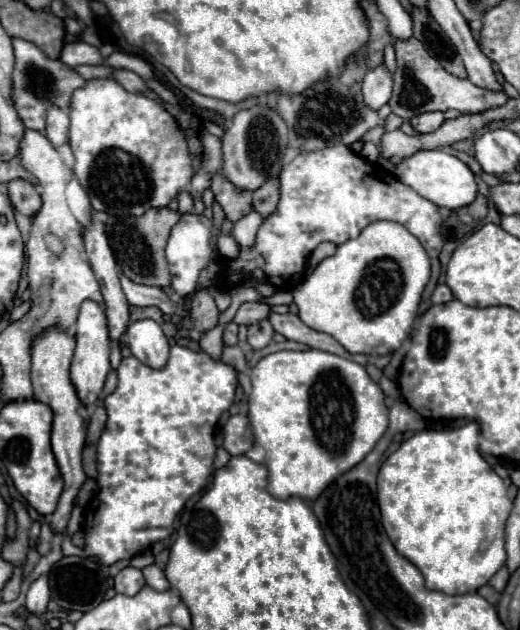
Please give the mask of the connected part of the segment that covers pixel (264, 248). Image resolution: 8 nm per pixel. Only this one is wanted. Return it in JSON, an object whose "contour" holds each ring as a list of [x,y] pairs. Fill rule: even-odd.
{"contour":[[[334,145],[332,149],[320,149],[316,153],[298,153],[292,163],[282,167],[276,213],[260,225],[256,245],[248,251],[240,251],[238,259],[228,261],[224,283],[230,287],[238,285],[254,267],[260,267],[270,279],[270,285],[292,291],[302,281],[306,261],[320,243],[332,241],[340,245],[358,237],[366,225],[384,219],[404,225],[432,259],[442,251],[444,239],[440,233],[442,217],[438,207],[394,175],[390,181],[390,173],[358,157],[346,145]]]}

